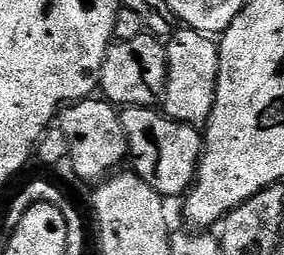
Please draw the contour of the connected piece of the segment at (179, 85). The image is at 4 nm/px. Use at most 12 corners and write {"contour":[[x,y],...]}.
{"contour":[[179,30],[166,41],[162,115],[206,125],[219,46]]}

